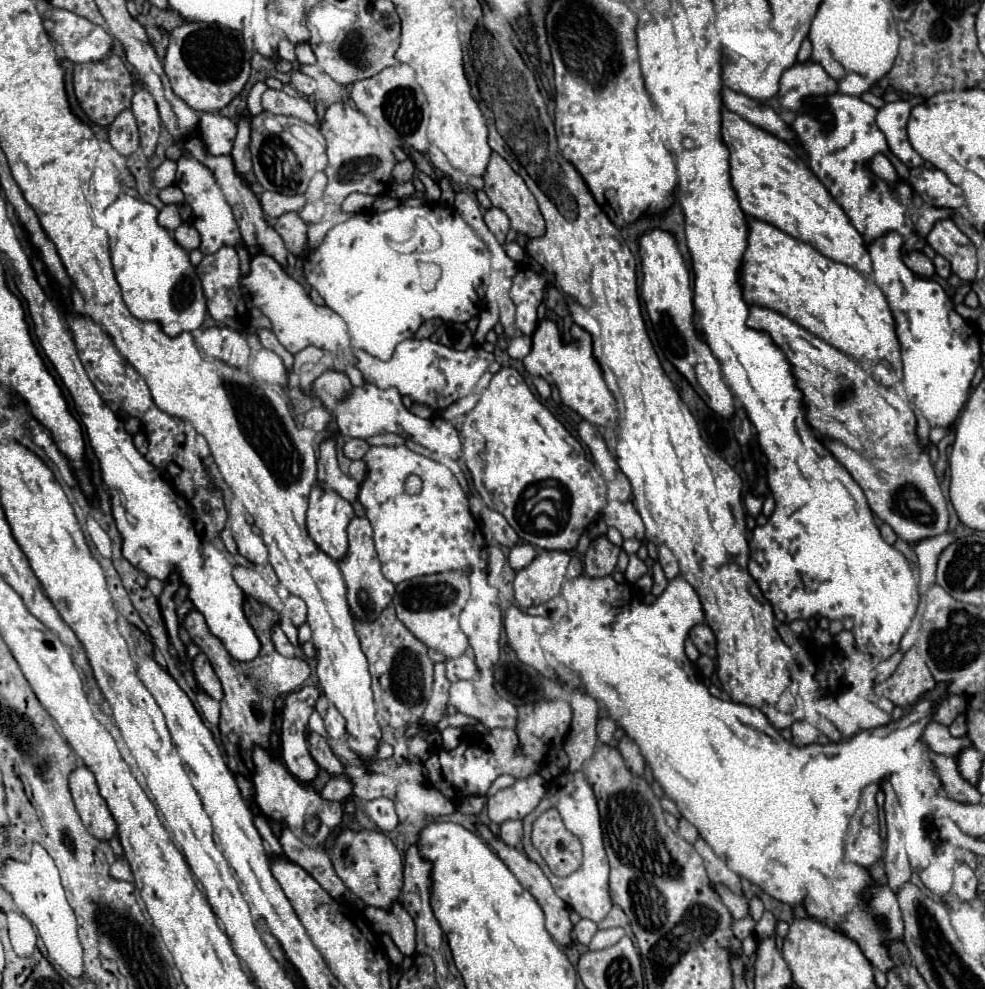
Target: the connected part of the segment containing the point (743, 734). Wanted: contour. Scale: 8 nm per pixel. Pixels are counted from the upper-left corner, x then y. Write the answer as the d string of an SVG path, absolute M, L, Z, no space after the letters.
M578 576L574 580L568 580L564 584L564 588L562 588L562 596L564 596L564 600L568 600L568 612L566 612L566 618L562 622L558 622L554 628L550 628L540 638L540 644L542 644L544 652L550 652L558 662L562 662L564 666L568 666L574 672L578 672L580 678L582 678L582 682L584 682L584 686L586 686L586 692L592 698L604 702L610 718L614 718L624 728L624 732L640 746L640 752L642 752L644 760L648 762L654 778L662 786L664 794L670 800L676 802L680 814L690 824L696 826L698 834L706 840L706 844L722 860L726 860L726 864L728 864L728 868L732 872L736 872L740 878L750 880L752 884L760 886L768 896L772 896L774 900L784 902L784 904L788 904L792 908L804 906L806 894L824 894L824 892L830 892L834 888L834 878L836 878L840 864L844 860L844 840L846 840L846 832L848 832L852 814L858 808L858 800L860 800L862 788L868 786L868 784L872 784L872 782L880 782L884 776L894 774L894 772L898 772L898 770L902 770L906 766L906 762L908 762L908 750L920 740L920 734L922 734L926 722L930 722L930 716L934 712L934 704L942 696L946 696L946 686L944 684L936 684L936 688L930 694L926 694L916 706L912 706L910 714L904 714L898 722L890 722L890 724L880 726L880 728L864 730L864 732L856 734L854 738L842 740L838 744L830 742L826 746L822 746L822 744L811 744L804 747L794 746L779 734L780 732L768 722L768 718L758 708L750 708L750 706L744 706L744 704L736 704L736 702L731 700L718 700L698 680L696 668L692 666L692 662L684 654L684 640L686 640L686 636L688 636L688 632L690 632L692 626L704 622L704 612L702 612L702 604L698 600L698 594L694 592L694 588L684 578L670 580L668 582L668 588L664 590L664 594L660 598L656 598L654 604L642 604L640 600L628 598L628 592L624 592L624 590L630 590L630 586L628 584L616 584L612 576L604 576L604 578Z

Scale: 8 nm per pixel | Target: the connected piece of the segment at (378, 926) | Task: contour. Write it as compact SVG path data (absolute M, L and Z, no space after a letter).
M394 904L390 912L380 908L366 908L364 916L368 918L376 934L388 934L404 956L414 956L416 950L414 920L402 908L402 904Z

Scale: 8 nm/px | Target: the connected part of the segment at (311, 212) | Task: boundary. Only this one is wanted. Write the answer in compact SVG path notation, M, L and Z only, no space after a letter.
M322 200L318 202L310 202L306 204L302 210L300 210L300 218L304 222L320 222L322 216L324 216L324 210L326 210L326 204Z

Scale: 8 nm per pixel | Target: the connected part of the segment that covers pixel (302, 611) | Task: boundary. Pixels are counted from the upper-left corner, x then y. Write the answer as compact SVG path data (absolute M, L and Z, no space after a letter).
M290 594L288 600L286 600L286 614L294 622L294 626L304 624L306 622L306 604L304 604L304 600Z

